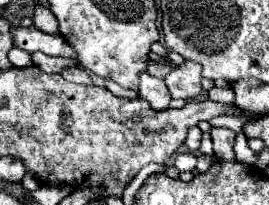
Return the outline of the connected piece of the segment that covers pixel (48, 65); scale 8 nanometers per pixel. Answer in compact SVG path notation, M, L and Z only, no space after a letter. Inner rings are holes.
M42 52L32 54L32 60L38 68L42 68L44 72L64 72L68 68L76 68L78 60L70 60L70 58L54 58L54 56L46 56Z

